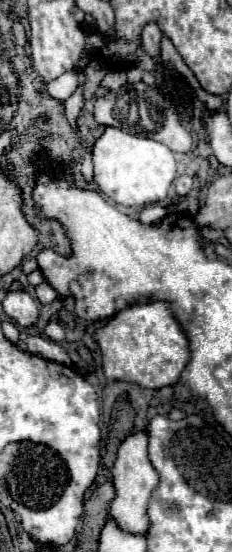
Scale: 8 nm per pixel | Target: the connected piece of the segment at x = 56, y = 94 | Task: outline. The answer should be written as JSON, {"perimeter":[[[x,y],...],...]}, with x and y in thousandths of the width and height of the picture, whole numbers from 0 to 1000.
{"perimeter":[[[310,127],[276,130],[241,145],[216,145],[198,152],[198,159],[207,159],[207,170],[224,178],[250,178],[250,181],[276,185],[284,170],[319,170],[319,163],[328,163],[328,130],[310,130]]]}

